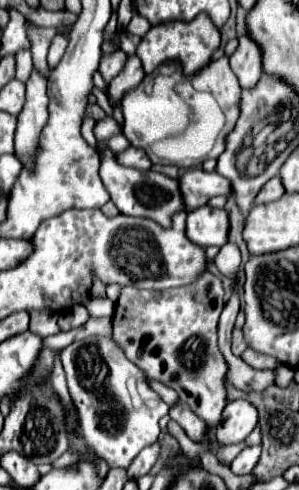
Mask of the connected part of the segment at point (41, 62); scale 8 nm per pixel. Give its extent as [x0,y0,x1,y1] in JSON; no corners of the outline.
[27,25,57,79]

